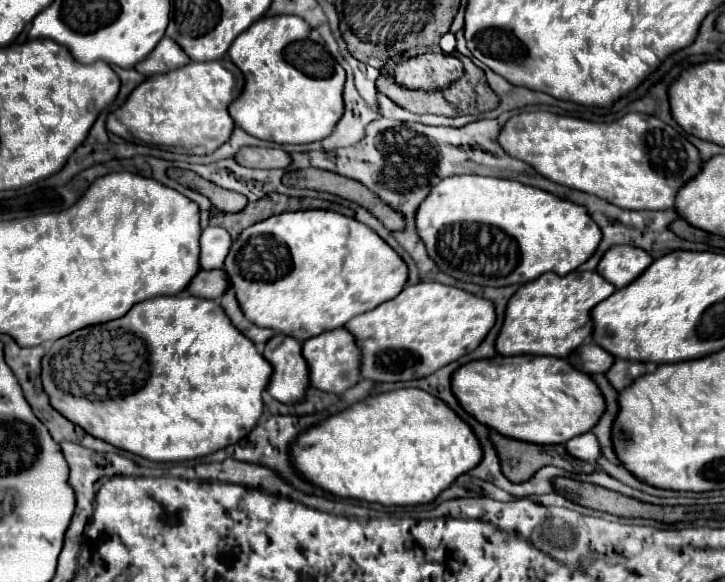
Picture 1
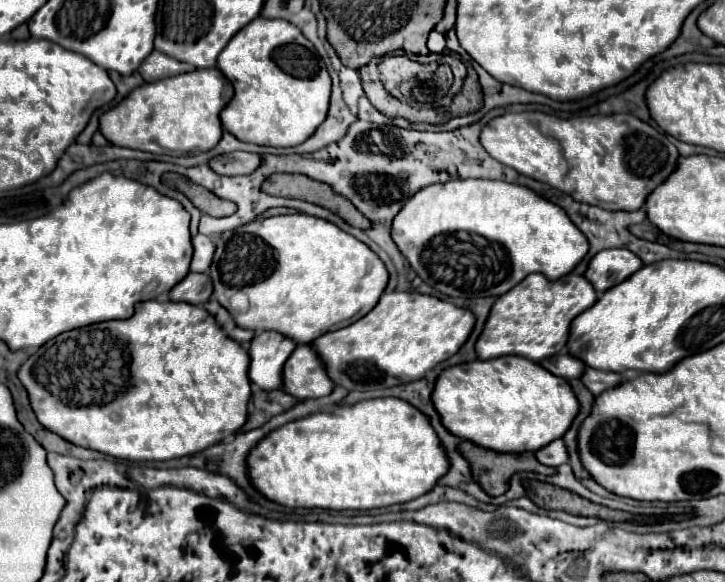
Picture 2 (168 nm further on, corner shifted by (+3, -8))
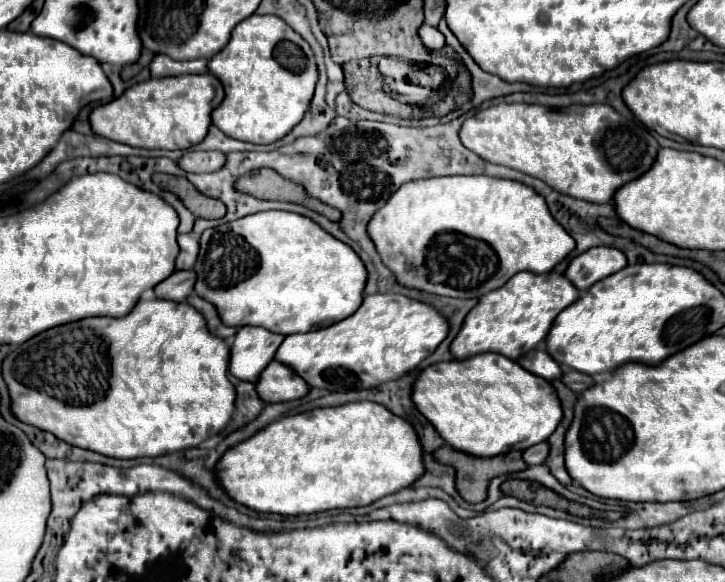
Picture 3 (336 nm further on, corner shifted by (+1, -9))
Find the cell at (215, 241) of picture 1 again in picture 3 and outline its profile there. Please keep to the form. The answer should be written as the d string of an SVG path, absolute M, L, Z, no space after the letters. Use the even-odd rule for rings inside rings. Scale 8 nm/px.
M180 234L178 236L178 258L176 258L176 270L186 270L194 266L194 260L198 256L198 240L192 234Z

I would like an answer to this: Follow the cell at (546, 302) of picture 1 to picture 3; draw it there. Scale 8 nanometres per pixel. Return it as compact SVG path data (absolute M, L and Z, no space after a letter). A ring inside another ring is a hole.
M556 272L514 274L504 286L500 286L500 290L484 294L484 298L480 298L478 304L466 314L460 332L450 344L450 354L456 360L464 360L472 354L500 352L502 356L516 360L520 354L532 350L538 342L542 342L554 318L576 300L578 290L562 274Z

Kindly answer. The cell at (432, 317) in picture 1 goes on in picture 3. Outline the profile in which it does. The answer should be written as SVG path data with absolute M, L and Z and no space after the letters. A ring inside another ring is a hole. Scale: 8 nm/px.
M372 294L364 296L360 308L352 316L328 328L286 336L280 348L276 350L274 360L292 368L300 378L304 378L304 382L308 382L310 388L326 388L330 392L376 388L388 380L396 380L414 370L428 354L436 350L436 346L446 338L446 334L448 322L432 306L400 294Z

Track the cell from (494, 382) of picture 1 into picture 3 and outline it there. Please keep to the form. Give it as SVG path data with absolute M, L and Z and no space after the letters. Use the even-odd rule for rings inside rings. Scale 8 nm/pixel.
M492 352L424 368L416 378L416 386L412 386L412 402L436 426L448 446L476 454L476 458L492 458L544 442L562 418L562 408L550 382Z

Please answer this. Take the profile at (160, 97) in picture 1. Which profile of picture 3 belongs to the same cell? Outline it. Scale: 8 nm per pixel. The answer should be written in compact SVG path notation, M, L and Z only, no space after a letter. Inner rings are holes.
M212 74L150 78L126 88L120 98L96 106L90 112L90 128L98 136L136 148L186 150L204 140L210 114L222 98L224 88Z

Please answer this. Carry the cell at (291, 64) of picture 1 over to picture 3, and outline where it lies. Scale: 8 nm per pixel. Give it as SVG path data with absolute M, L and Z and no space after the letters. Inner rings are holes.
M260 14L248 16L232 30L228 46L210 58L208 72L222 82L226 92L222 104L212 112L212 124L218 126L226 136L252 144L272 144L286 136L304 118L318 80L314 54L308 42L296 34L282 18Z

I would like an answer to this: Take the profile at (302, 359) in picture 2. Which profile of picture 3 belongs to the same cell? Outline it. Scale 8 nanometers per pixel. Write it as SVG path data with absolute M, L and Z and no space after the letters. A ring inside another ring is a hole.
M272 360L256 382L256 392L264 402L288 402L308 394L308 384L288 366Z

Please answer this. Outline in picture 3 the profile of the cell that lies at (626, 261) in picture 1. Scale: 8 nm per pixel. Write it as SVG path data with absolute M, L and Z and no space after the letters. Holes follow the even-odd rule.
M610 246L588 248L586 252L574 256L564 272L564 276L580 290L588 290L600 278L606 278L626 266L626 256Z

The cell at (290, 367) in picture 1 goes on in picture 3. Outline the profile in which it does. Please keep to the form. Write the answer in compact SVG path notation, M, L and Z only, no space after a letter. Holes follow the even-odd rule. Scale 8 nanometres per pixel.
M258 326L238 328L230 348L230 374L246 382L256 382L260 372L274 360L282 340L282 334Z

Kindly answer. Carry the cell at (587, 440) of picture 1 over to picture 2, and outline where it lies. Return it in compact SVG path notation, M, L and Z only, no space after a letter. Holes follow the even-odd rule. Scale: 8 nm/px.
M558 439L558 441L542 447L542 451L536 451L536 457L538 457L540 463L544 463L544 465L548 465L548 467L560 467L560 465L568 463L566 443Z

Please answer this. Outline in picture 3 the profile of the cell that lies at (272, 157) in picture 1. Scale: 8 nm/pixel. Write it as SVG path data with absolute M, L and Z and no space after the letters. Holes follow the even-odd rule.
M188 150L184 156L178 160L180 168L186 172L216 172L224 166L226 156L222 152L198 152L198 150Z

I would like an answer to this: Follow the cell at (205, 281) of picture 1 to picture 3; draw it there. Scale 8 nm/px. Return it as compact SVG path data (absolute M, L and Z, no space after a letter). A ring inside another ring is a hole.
M176 270L164 282L154 286L154 294L156 298L162 298L162 300L184 302L192 292L194 282L196 282L196 274L192 270Z

